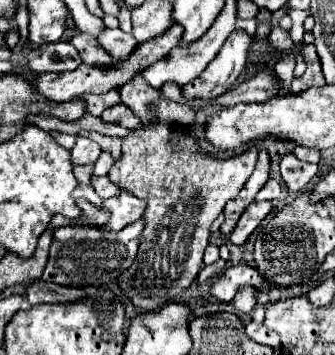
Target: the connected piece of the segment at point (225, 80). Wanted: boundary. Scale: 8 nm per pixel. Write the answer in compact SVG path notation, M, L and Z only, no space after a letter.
M234 30L224 42L218 56L208 64L208 68L184 86L186 96L190 98L214 98L230 90L242 70L246 68L246 58L252 46L252 36L246 30Z

